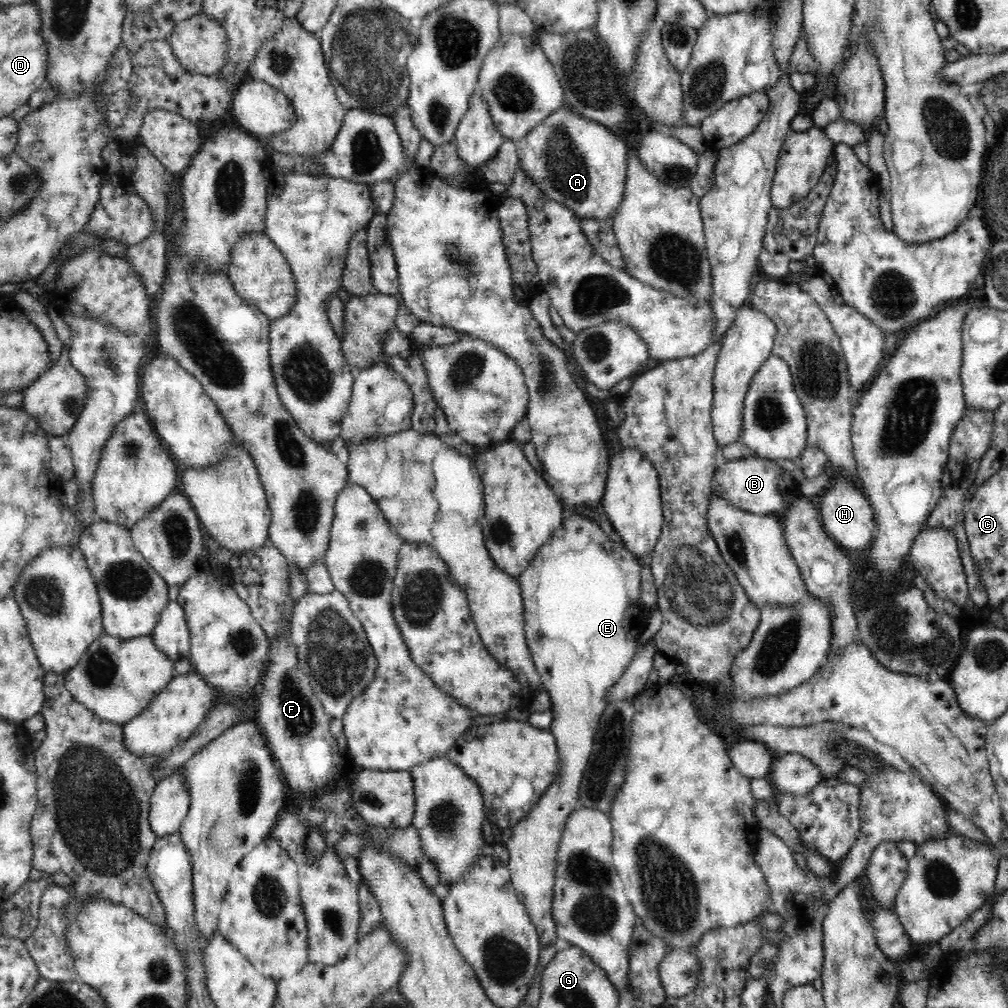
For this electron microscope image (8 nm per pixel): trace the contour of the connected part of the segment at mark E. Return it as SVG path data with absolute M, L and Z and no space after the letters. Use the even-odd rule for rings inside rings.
M572 514L564 516L562 526L553 532L518 578L524 603L526 642L542 684L551 698L553 719L548 730L556 738L560 755L555 779L527 815L514 825L511 837L505 843L509 850L507 867L511 884L531 916L541 945L561 945L552 912L559 844L568 817L577 807L579 786L593 752L598 722L608 706L606 694L620 680L637 651L644 613L640 604L641 568L642 563L627 549L610 540L598 523L580 514ZM570 552L582 552L580 572L578 568L570 568L570 564L578 564L578 558L572 558L572 562L568 558L566 562L566 554Z

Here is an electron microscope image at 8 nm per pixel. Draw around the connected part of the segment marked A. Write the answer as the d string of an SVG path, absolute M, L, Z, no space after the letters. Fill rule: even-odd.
M565 104L534 126L516 149L519 166L548 198L566 205L579 218L611 222L616 216L624 198L628 148L609 127L574 113Z

